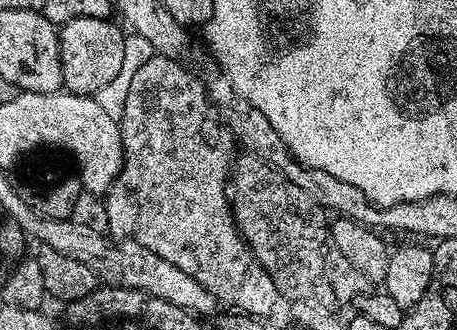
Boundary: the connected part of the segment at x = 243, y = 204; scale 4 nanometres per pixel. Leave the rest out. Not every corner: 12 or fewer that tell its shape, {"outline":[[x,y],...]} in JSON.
{"outline":[[234,159],[233,221],[286,301],[332,310],[371,282],[327,212],[267,162]]}

